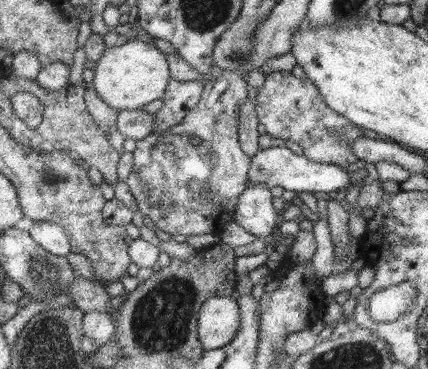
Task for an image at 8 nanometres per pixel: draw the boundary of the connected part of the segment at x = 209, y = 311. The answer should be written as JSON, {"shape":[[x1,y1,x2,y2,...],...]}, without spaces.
{"shape":[[212,296,204,303,198,320,203,350,216,350,231,342,242,326,242,311,235,297]]}

